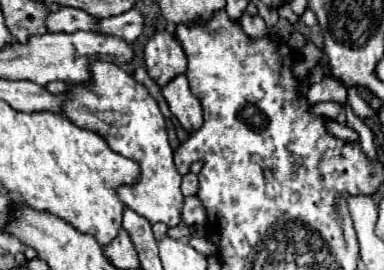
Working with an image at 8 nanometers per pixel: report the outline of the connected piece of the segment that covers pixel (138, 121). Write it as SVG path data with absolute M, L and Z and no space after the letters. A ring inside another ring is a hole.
M95 62L91 66L93 82L77 86L69 90L69 100L63 106L63 114L77 124L79 128L87 128L99 132L113 152L137 162L141 166L141 178L135 186L121 186L117 190L121 202L127 208L133 208L137 214L145 216L151 224L163 222L169 228L181 226L181 208L185 196L181 194L183 176L177 172L173 164L173 148L167 138L165 118L149 94L149 90L135 82L129 74L125 74L119 66L109 62ZM117 120L125 120L125 124L117 126Z

